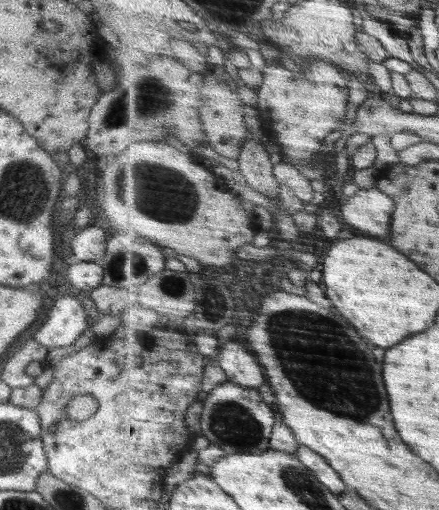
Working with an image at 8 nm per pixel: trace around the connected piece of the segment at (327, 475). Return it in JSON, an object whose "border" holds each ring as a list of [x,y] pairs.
{"border":[[[303,444],[297,455],[335,494],[341,494],[347,490],[348,484],[343,480],[341,473],[331,466],[326,456]]]}

